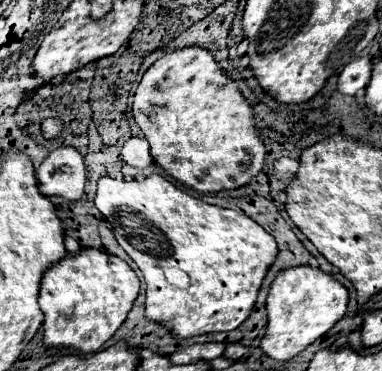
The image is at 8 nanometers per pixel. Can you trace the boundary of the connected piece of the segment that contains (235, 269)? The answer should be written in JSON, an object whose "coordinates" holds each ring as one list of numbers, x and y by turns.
{"coordinates":[[160,174,144,180,122,180,102,176,94,198,120,246,138,264,146,280,146,318,170,326,178,338,206,332,228,332,238,328,254,308,266,270,278,254,276,240,242,212,212,206,194,198]]}

